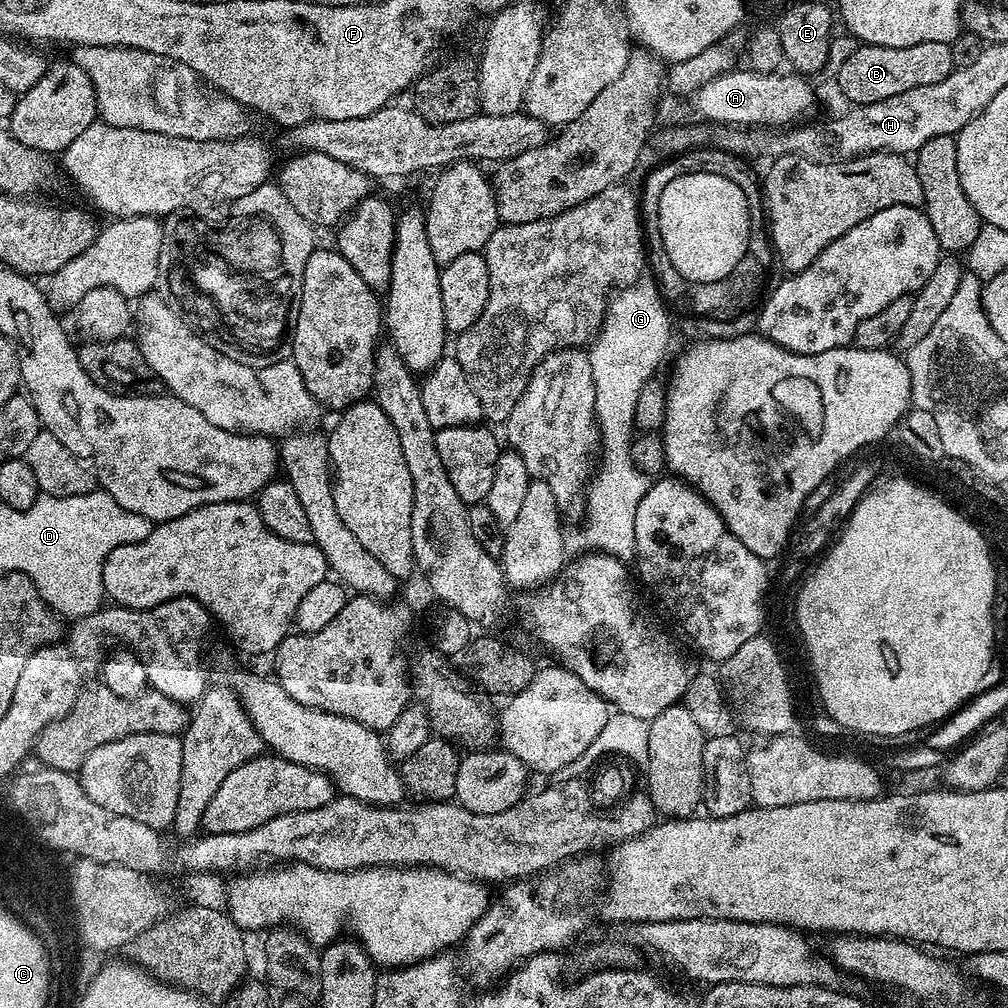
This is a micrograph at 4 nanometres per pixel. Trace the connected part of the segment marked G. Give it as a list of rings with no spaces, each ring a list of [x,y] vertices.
[[[641,278],[621,287],[609,299],[604,326],[587,349],[590,370],[594,370],[594,406],[600,442],[599,467],[586,485],[582,513],[584,530],[580,536],[588,543],[589,549],[596,550],[598,545],[604,544],[601,553],[612,548],[609,556],[620,552],[618,558],[625,562],[636,555],[634,514],[638,511],[638,502],[642,502],[642,497],[648,493],[650,483],[649,473],[643,472],[632,461],[638,390],[642,390],[651,376],[657,375],[656,367],[668,352],[668,343],[672,340],[672,320],[668,312],[669,305],[665,304],[655,280]]]

